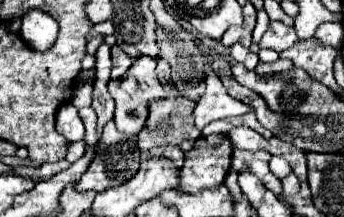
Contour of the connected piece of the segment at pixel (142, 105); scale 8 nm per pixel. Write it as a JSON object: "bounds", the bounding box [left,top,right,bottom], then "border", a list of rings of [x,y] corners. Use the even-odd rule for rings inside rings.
{"bounds":[109,57,165,137],"border":[[[139,57],[121,79],[111,79],[109,93],[115,99],[115,125],[123,135],[137,137],[149,117],[149,103],[165,99],[165,89],[155,75],[155,61],[151,57]]]}

